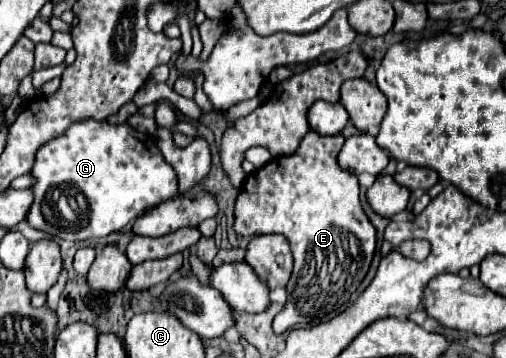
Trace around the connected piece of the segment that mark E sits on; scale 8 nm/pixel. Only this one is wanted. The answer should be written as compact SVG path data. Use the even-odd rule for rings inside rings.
M311 130L293 154L273 158L263 168L249 174L235 200L237 234L283 234L291 244L295 266L287 284L287 304L273 320L275 334L283 334L293 324L317 324L335 312L341 312L371 266L375 254L375 228L361 208L357 176L343 172L337 164L337 154L343 142L345 138L341 134L319 136ZM347 262L349 268L345 270L343 264Z

